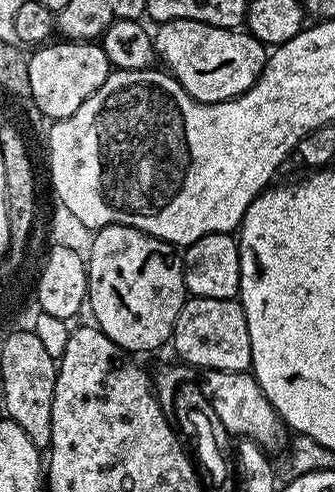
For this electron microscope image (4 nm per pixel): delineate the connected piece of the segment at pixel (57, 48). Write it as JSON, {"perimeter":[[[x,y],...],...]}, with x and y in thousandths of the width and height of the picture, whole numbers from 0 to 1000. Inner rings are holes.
{"perimeter":[[[161,81],[110,96],[87,112],[84,148],[96,207],[113,213],[119,230],[140,232],[149,244],[170,244],[209,240],[215,228],[227,228],[227,220],[239,220],[239,211],[299,179],[299,171],[310,171],[334,136],[290,83]]]}

